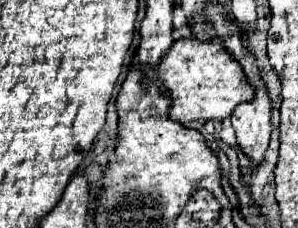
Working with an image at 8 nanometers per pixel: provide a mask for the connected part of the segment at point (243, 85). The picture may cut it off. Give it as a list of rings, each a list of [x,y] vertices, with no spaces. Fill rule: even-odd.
[[[198,38],[176,40],[156,66],[156,78],[172,100],[170,118],[186,124],[192,120],[224,120],[230,116],[240,102],[254,98],[254,88],[240,68],[218,42],[202,42]]]

